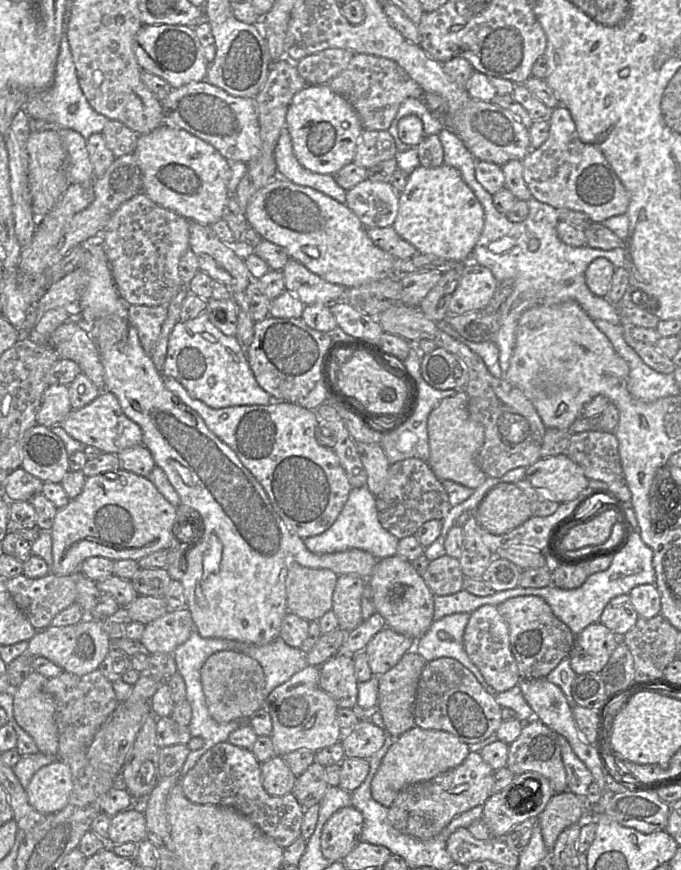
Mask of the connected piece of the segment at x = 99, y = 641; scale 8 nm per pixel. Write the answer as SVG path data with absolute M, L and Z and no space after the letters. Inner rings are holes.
M85 618L79 623L70 626L49 626L37 632L28 641L28 648L25 655L44 657L62 668L64 672L79 676L94 672L98 670L113 645L113 641L102 628L100 622L95 619Z

